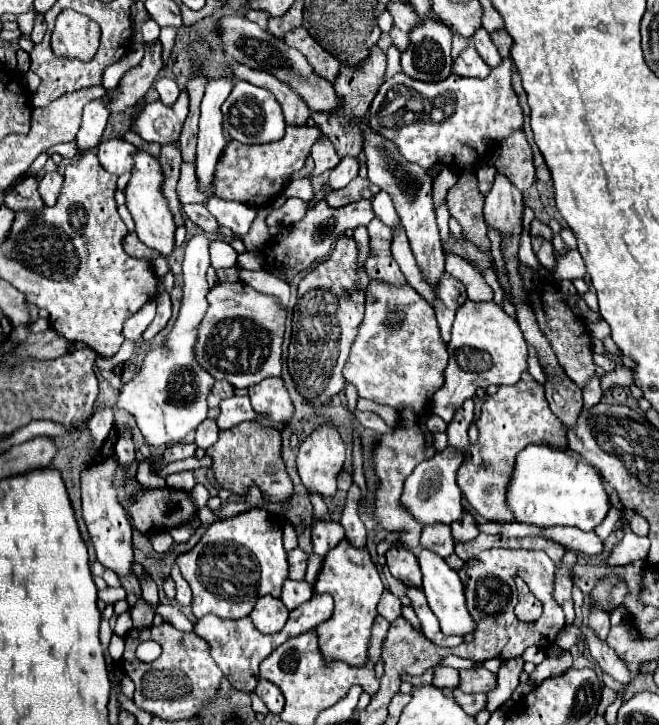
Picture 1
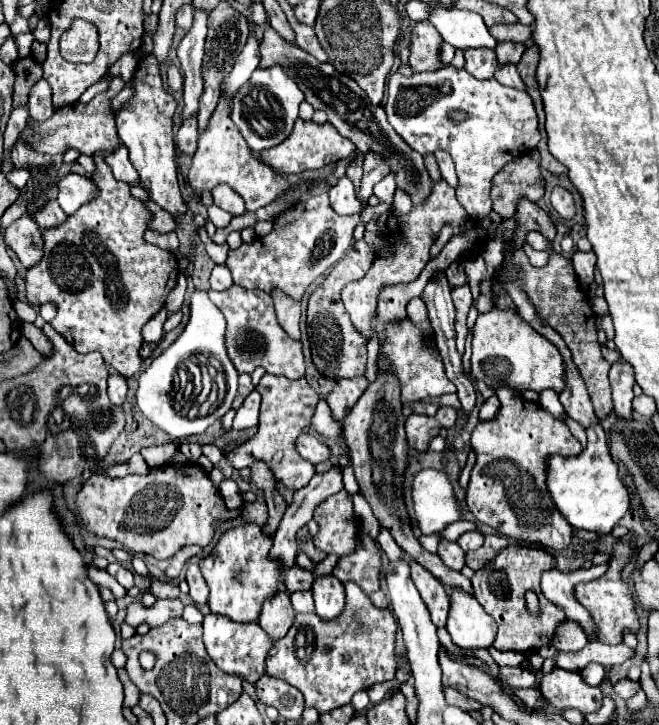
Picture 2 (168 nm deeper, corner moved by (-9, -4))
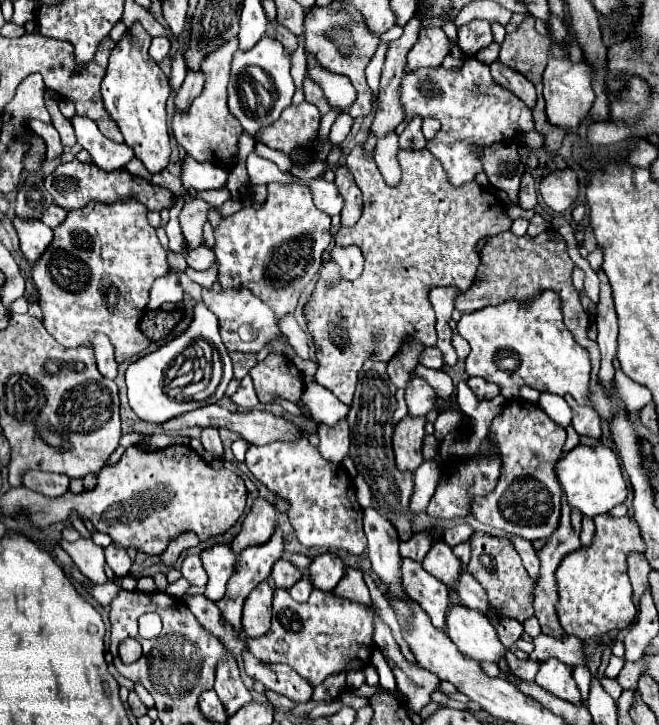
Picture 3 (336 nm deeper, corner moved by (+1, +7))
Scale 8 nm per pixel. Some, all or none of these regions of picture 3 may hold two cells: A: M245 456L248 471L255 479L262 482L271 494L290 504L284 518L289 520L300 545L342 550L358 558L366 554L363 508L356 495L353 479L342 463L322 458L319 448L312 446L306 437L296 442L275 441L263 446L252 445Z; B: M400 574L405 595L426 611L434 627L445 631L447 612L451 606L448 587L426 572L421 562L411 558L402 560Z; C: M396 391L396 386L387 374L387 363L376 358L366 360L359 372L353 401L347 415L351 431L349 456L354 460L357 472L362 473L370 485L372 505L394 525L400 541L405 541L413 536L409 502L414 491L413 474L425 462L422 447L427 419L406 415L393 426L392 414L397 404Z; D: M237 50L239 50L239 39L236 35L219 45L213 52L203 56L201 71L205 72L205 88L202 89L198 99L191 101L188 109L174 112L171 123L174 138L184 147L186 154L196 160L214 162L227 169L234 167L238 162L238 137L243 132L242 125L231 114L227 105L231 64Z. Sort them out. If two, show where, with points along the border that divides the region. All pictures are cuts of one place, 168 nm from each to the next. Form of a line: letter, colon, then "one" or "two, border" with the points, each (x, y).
A: one
B: one
C: two, border (395, 426), (391, 435), (395, 466), (399, 470), (409, 471), (412, 475)
D: one

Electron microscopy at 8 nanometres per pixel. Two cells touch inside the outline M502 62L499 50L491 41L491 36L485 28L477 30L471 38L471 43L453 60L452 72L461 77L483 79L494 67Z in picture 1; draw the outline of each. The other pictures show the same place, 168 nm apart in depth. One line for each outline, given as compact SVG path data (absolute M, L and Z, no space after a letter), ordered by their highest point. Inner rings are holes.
M485 28L477 30L471 38L471 44L475 46L479 56L487 63L491 70L501 64L502 57L499 54L499 50L491 41L490 33L485 31Z
M471 43L459 53L459 56L456 57L455 61L453 60L452 64L452 72L461 75L461 77L483 79L490 71L492 71L491 68L479 56L475 46Z

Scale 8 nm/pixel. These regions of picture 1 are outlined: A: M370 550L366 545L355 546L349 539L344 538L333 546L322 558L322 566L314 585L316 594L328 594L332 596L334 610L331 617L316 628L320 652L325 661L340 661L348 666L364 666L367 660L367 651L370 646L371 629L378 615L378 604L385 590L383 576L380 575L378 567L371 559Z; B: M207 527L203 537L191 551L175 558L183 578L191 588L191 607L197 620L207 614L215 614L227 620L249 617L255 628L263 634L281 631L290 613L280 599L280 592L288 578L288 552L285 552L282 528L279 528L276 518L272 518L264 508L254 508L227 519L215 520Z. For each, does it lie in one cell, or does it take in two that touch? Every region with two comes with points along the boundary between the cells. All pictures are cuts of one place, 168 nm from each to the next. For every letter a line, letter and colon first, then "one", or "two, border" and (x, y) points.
A: one
B: two, border (279, 598), (270, 594), (262, 595), (254, 603), (248, 616)

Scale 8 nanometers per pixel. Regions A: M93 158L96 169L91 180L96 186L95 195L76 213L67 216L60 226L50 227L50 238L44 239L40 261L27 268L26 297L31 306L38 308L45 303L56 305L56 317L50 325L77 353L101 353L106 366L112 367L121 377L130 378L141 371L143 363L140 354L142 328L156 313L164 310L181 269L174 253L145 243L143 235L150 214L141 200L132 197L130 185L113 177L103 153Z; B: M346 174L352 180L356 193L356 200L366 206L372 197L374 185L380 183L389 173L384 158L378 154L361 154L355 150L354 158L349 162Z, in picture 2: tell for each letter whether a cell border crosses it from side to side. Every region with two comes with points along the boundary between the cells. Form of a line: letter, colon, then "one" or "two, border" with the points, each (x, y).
A: one
B: two, border (364, 154), (362, 175), (357, 189)

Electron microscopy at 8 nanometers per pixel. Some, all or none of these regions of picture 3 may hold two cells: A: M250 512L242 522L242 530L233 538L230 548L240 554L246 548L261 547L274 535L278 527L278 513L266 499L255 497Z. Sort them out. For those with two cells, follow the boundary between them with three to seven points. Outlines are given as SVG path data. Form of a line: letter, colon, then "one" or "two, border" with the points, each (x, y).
A: one

